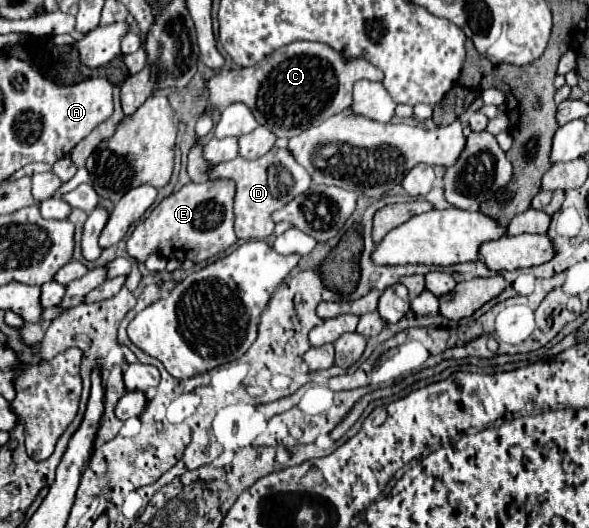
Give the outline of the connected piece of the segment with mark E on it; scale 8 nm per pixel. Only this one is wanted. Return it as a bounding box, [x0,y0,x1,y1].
[128,179,236,263]

